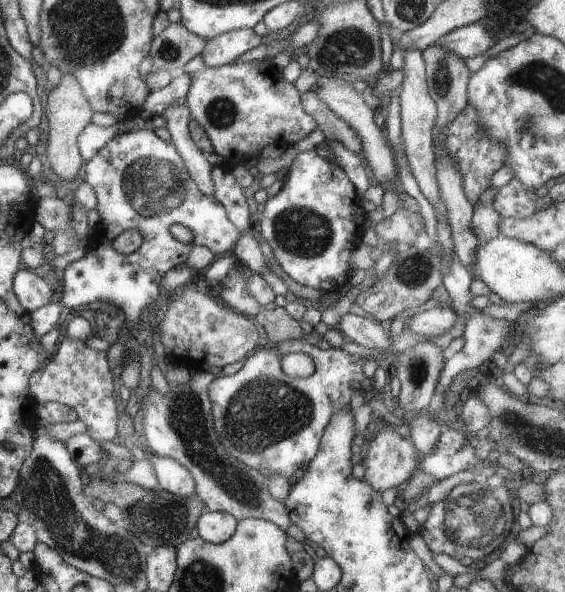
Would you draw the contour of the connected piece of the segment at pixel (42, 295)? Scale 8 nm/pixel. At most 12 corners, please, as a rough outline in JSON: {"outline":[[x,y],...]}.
{"outline":[[26,267],[13,275],[12,291],[28,313],[49,303],[47,283]]}

